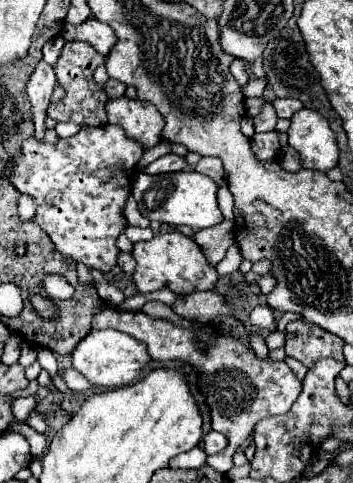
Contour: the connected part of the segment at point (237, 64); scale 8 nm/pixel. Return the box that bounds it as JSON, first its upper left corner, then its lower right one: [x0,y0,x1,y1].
[230,60,248,86]

